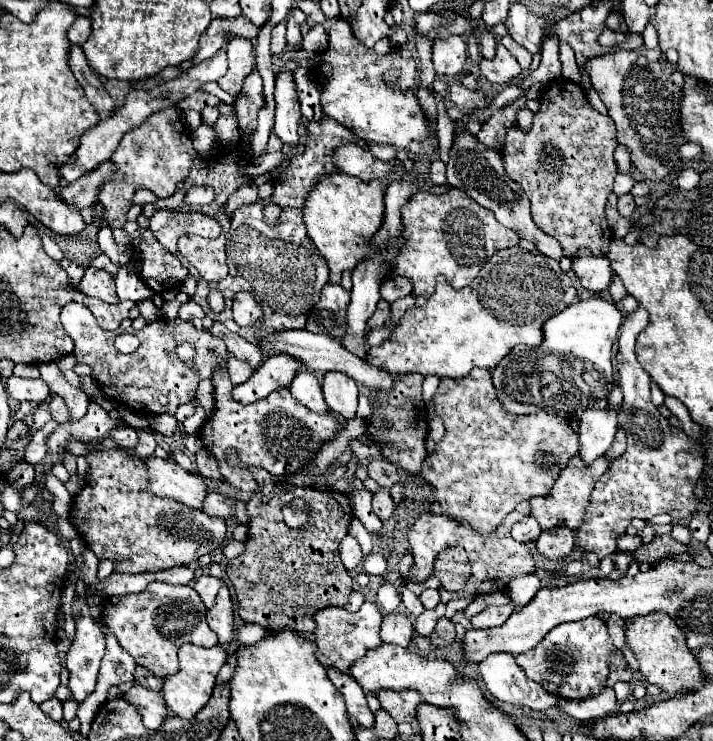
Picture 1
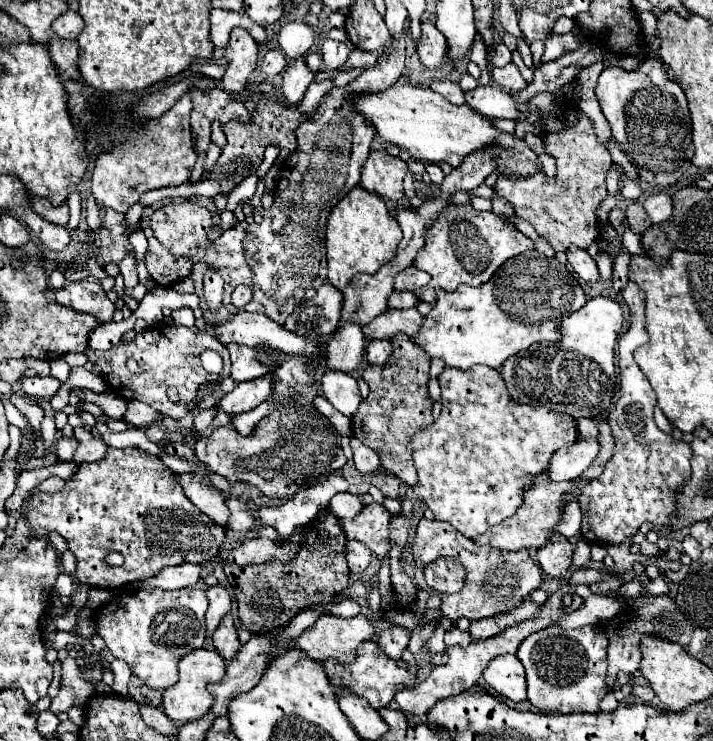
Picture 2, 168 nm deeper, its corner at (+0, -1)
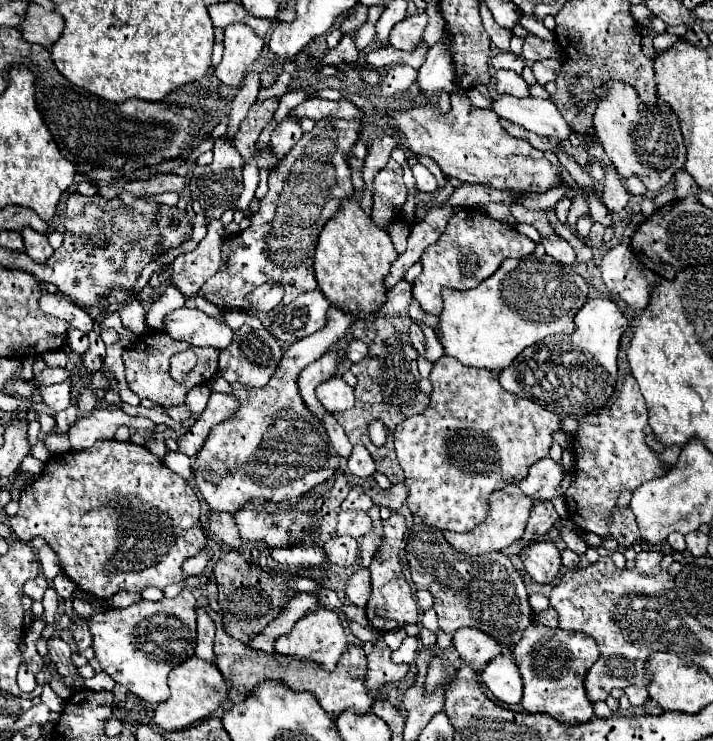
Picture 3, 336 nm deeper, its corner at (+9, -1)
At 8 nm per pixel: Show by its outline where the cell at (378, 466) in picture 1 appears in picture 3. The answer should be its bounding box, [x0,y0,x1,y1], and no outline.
[362,479,408,511]

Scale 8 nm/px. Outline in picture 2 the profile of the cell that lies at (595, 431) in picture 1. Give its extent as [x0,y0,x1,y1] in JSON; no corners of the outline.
[549,437,601,481]

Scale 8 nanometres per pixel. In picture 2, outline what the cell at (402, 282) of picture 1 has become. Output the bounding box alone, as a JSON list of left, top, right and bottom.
[395,265,429,291]

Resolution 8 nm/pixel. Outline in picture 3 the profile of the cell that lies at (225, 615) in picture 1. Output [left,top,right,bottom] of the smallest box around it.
[214,629,372,717]

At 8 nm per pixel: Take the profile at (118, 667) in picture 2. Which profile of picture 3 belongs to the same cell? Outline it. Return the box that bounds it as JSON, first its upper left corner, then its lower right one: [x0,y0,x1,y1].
[86,671,114,691]

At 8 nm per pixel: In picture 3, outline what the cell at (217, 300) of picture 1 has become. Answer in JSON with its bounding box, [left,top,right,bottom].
[169,219,226,295]

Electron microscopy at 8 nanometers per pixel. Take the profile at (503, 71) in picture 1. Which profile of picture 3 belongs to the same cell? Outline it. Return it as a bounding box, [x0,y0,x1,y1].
[496,71,528,97]

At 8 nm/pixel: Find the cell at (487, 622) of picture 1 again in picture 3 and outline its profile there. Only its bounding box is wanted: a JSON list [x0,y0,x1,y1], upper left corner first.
[454,627,500,673]

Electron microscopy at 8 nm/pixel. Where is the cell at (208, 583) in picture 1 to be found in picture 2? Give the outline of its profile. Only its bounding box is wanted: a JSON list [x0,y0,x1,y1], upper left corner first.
[205,585,231,649]

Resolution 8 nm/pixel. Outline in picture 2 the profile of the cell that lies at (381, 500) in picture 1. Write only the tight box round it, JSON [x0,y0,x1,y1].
[343,503,391,557]

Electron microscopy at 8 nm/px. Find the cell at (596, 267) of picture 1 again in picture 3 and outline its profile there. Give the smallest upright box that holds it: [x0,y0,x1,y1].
[540,233,576,265]

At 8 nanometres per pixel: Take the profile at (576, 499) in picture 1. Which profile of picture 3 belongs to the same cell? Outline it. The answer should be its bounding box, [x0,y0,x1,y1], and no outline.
[444,485,532,557]

